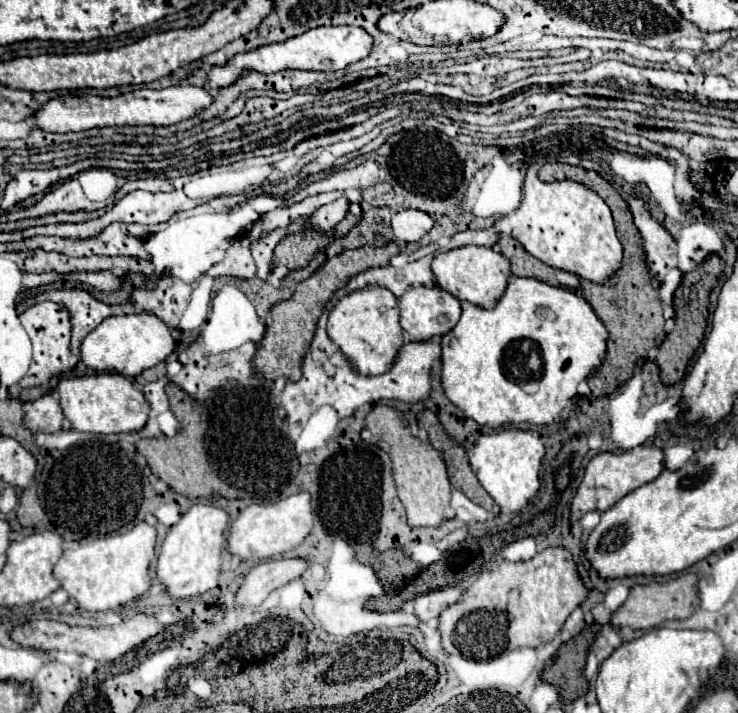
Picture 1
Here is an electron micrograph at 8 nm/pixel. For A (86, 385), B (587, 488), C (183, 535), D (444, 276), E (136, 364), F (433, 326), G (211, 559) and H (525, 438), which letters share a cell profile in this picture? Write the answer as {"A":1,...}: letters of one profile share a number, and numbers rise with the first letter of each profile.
{"A":1,"B":2,"C":3,"D":4,"E":5,"F":6,"G":3,"H":7}

